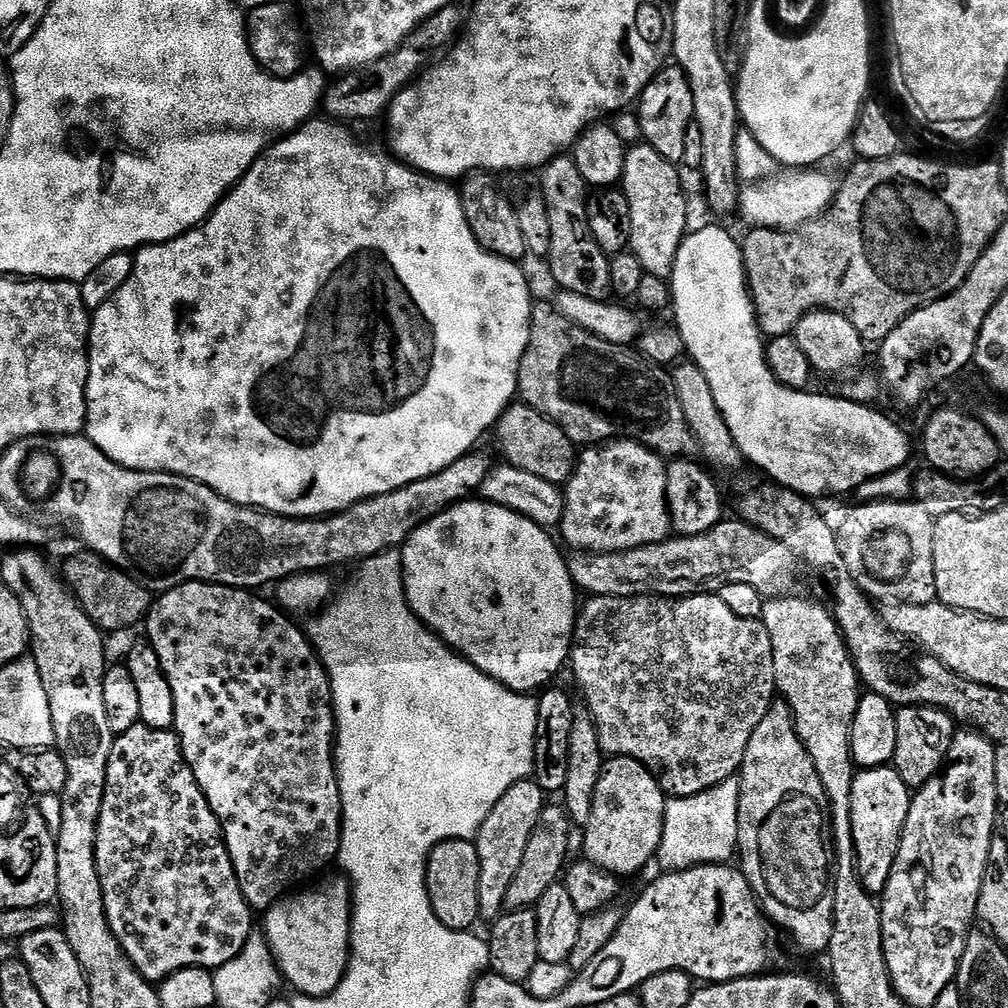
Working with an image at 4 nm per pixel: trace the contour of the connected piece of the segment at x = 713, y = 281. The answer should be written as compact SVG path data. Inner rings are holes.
M708 224L685 235L678 246L670 287L670 312L676 315L674 327L682 334L685 353L691 363L706 374L714 402L718 402L718 410L722 410L722 418L726 418L726 426L730 426L730 434L734 434L734 442L745 461L761 468L772 479L769 481L799 492L801 496L817 498L827 492L859 489L868 480L887 477L905 467L908 436L890 417L875 412L864 402L851 398L839 400L836 396L815 396L812 390L785 388L778 382L768 365L766 344L756 323L756 308L752 305L748 276L744 273L744 249L741 241L735 240L726 229Z

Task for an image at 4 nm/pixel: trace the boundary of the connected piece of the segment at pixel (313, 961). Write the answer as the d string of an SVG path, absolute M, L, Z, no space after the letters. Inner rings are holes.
M325 875L325 880L317 879L313 888L301 887L301 892L293 891L276 901L263 913L262 931L276 965L280 967L281 977L296 987L302 996L325 996L335 990L342 982L344 971L348 969L350 941L352 938L352 890L343 875Z

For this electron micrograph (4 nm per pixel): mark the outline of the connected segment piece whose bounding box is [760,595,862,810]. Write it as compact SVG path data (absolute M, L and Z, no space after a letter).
M783 596L767 599L762 605L760 615L760 621L770 635L776 692L783 695L783 701L792 711L796 733L819 775L827 805L830 808L832 806L846 810L852 805L853 778L856 773L850 750L850 734L857 702L862 695L862 690L859 690L862 688L859 671L827 607L825 609L818 603L800 596Z

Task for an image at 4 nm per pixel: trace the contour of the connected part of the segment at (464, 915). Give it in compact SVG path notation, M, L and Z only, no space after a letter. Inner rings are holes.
M444 840L438 846L434 846L434 850L428 855L428 893L430 894L430 902L434 914L441 920L444 925L455 932L467 932L473 926L472 923L477 923L480 920L480 907L478 906L478 870L480 863L478 862L478 850L472 840Z

